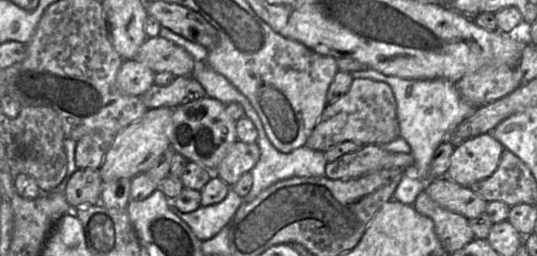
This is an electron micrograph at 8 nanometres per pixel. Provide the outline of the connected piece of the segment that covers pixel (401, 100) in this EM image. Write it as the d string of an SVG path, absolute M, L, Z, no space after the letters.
M373 69L350 73L353 79L372 79L385 82L392 89L397 106L397 119L400 136L382 148L388 152L410 154L415 159L416 176L403 176L396 187L393 199L403 204L413 205L417 196L425 190L430 180L430 166L433 155L440 144L448 141L455 128L477 110L477 107L464 101L455 82L447 79L417 80L387 76Z

